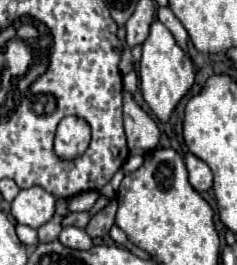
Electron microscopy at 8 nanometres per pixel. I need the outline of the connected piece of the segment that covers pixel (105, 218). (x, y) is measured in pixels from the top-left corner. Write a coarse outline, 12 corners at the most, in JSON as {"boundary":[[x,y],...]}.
{"boundary":[[116,199],[96,213],[86,233],[104,237],[116,219]]}

